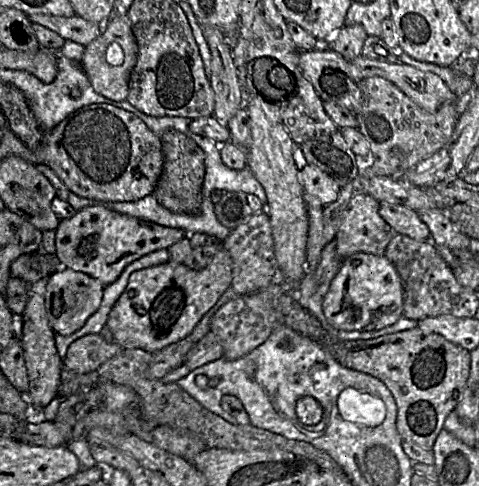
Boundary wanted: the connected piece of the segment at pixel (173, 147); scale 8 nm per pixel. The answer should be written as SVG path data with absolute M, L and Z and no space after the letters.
M169 129L160 136L163 168L153 194L158 203L171 212L195 216L201 211L202 186L205 177L205 152L182 132Z

